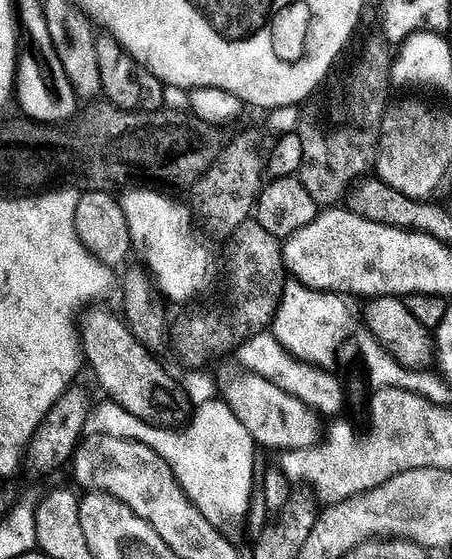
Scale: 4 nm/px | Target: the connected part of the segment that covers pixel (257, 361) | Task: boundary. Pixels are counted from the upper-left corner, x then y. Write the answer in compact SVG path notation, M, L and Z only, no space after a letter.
M273 332L255 335L243 344L241 351L240 361L244 369L258 373L274 382L286 393L304 402L319 416L334 415L330 417L338 417L345 412L343 410L346 407L346 389L341 381L334 376L334 373L325 368L314 367L297 360L280 345Z

